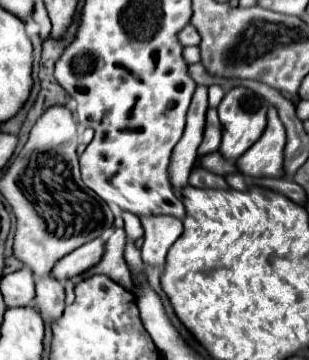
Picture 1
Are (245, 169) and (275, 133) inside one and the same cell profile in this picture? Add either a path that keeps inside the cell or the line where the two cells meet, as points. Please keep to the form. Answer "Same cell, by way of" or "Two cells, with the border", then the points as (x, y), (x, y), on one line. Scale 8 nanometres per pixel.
Same cell, by way of (257, 148)

